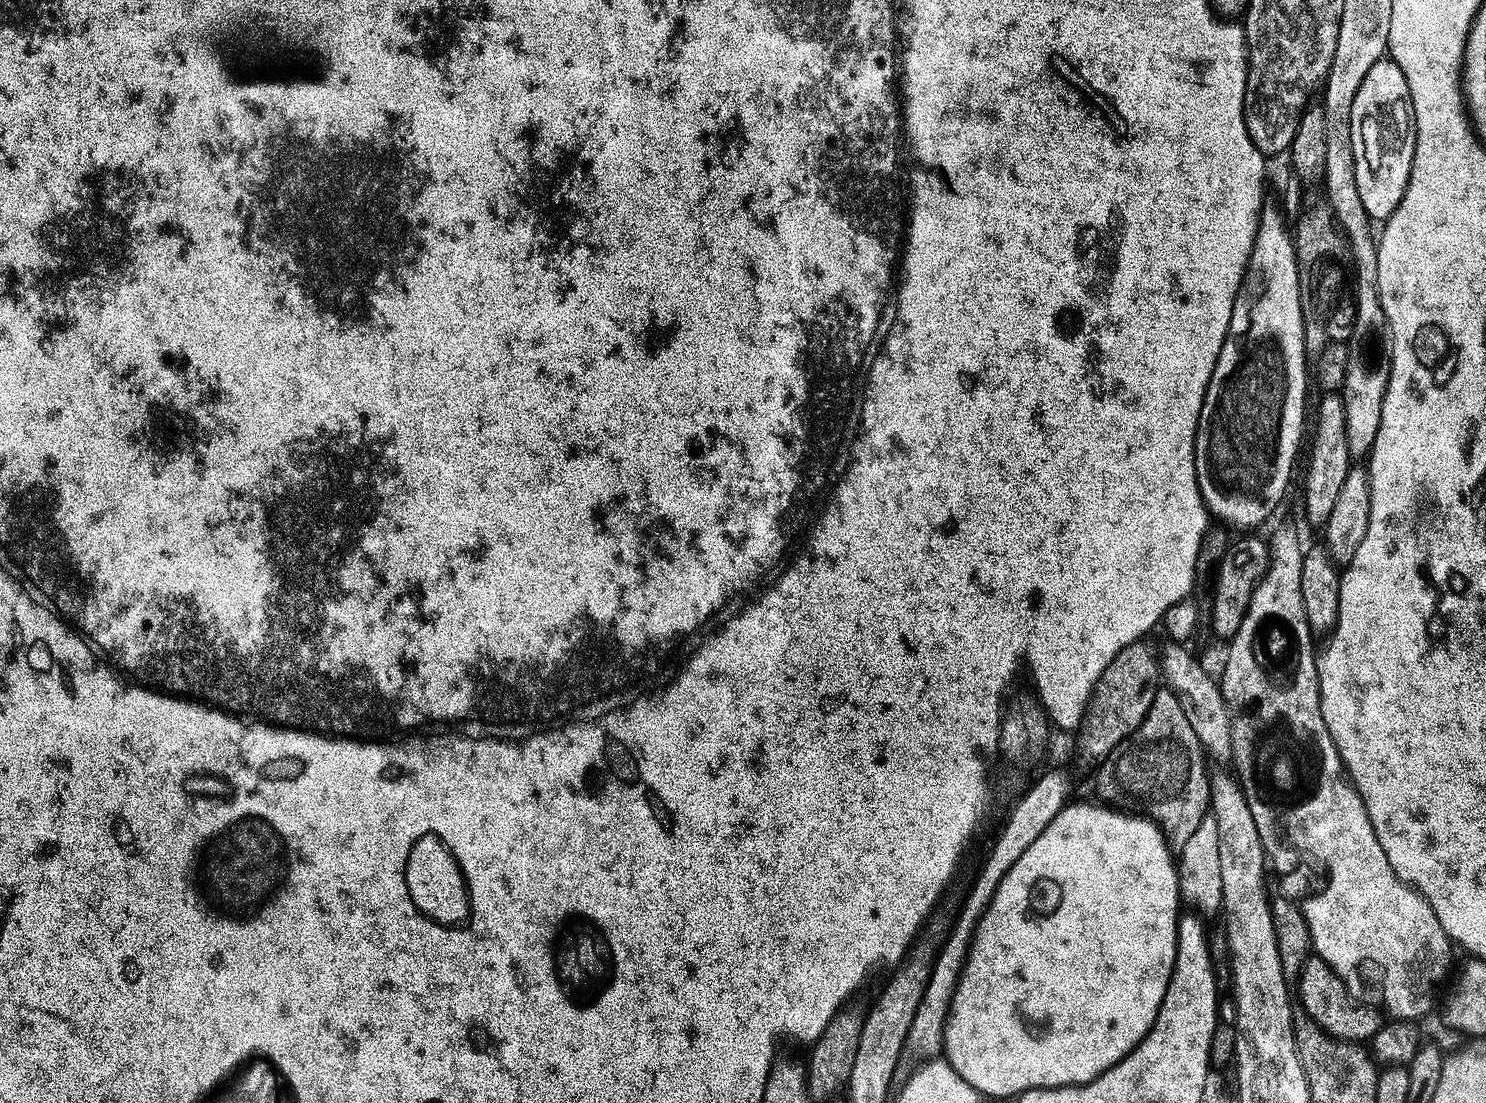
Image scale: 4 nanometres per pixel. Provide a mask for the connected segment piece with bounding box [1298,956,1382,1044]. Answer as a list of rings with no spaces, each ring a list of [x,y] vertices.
[[[1314,956],[1306,961],[1298,978],[1299,984],[1300,1000],[1305,1010],[1303,1013],[1333,1040],[1364,1044],[1371,1041],[1382,1028],[1382,1022],[1374,1011],[1352,1004],[1347,983],[1320,957]]]

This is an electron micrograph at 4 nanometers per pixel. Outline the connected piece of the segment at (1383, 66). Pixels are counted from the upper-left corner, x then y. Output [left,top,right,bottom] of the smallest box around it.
[1354,58,1416,222]

